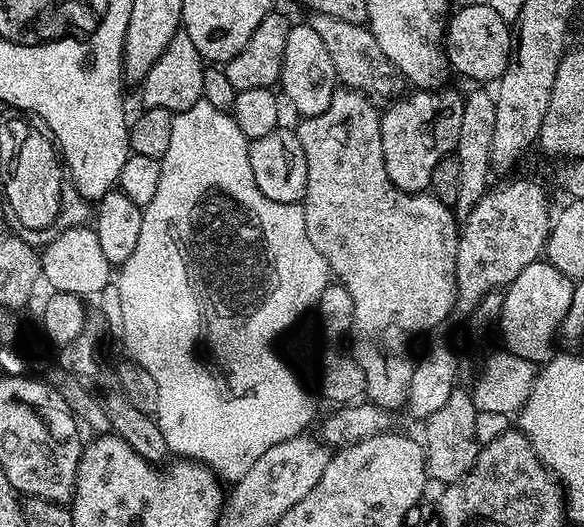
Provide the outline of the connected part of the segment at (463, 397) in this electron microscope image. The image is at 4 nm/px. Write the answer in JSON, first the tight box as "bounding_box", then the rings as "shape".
{"bounding_box":[423,390,479,486],"shape":[[[454,390],[435,410],[428,420],[424,421],[425,440],[423,447],[427,461],[427,472],[441,483],[441,486],[456,484],[471,470],[479,451],[479,439],[477,440],[477,419],[479,413],[472,395],[468,391]]]}

